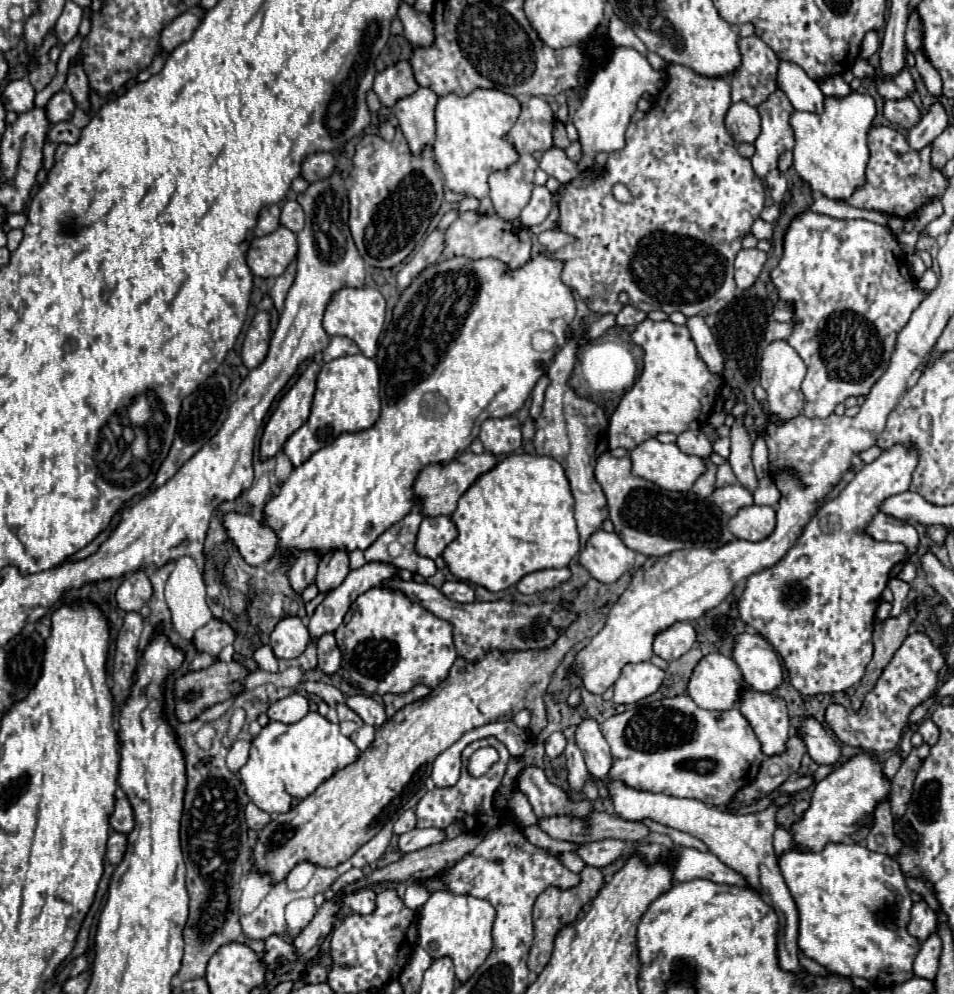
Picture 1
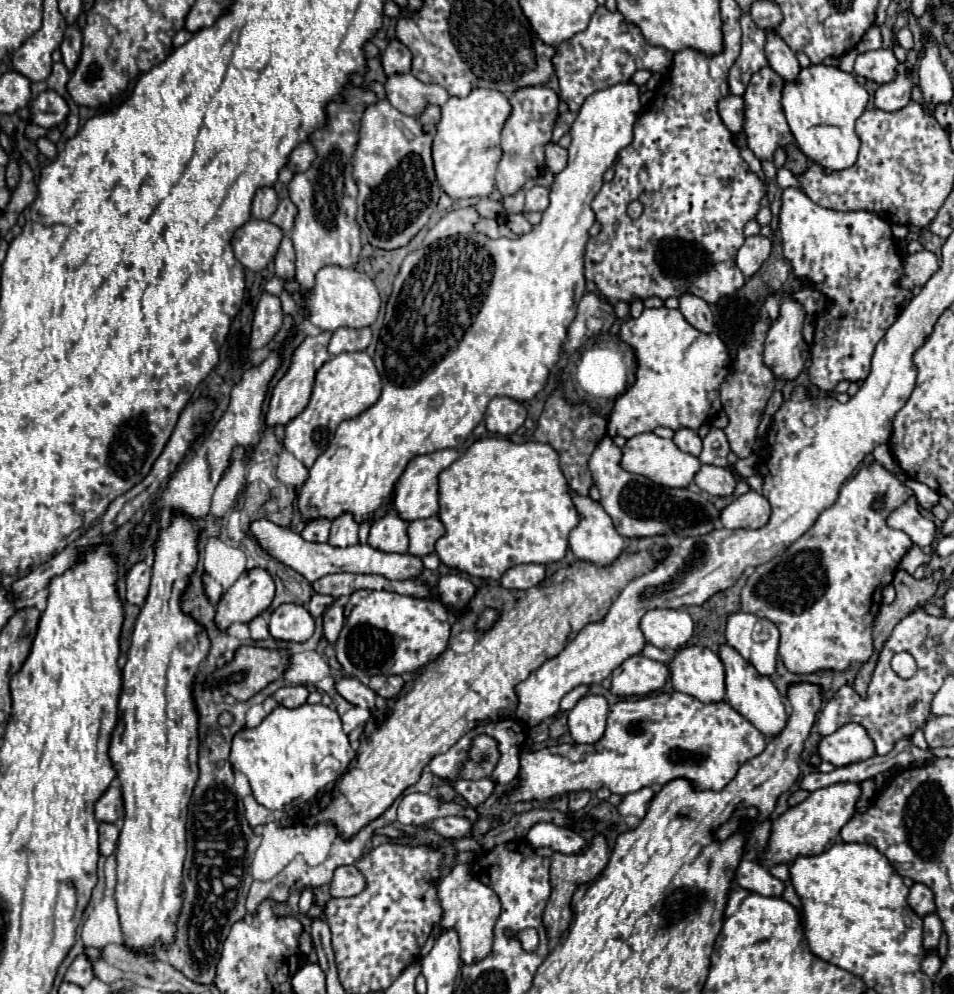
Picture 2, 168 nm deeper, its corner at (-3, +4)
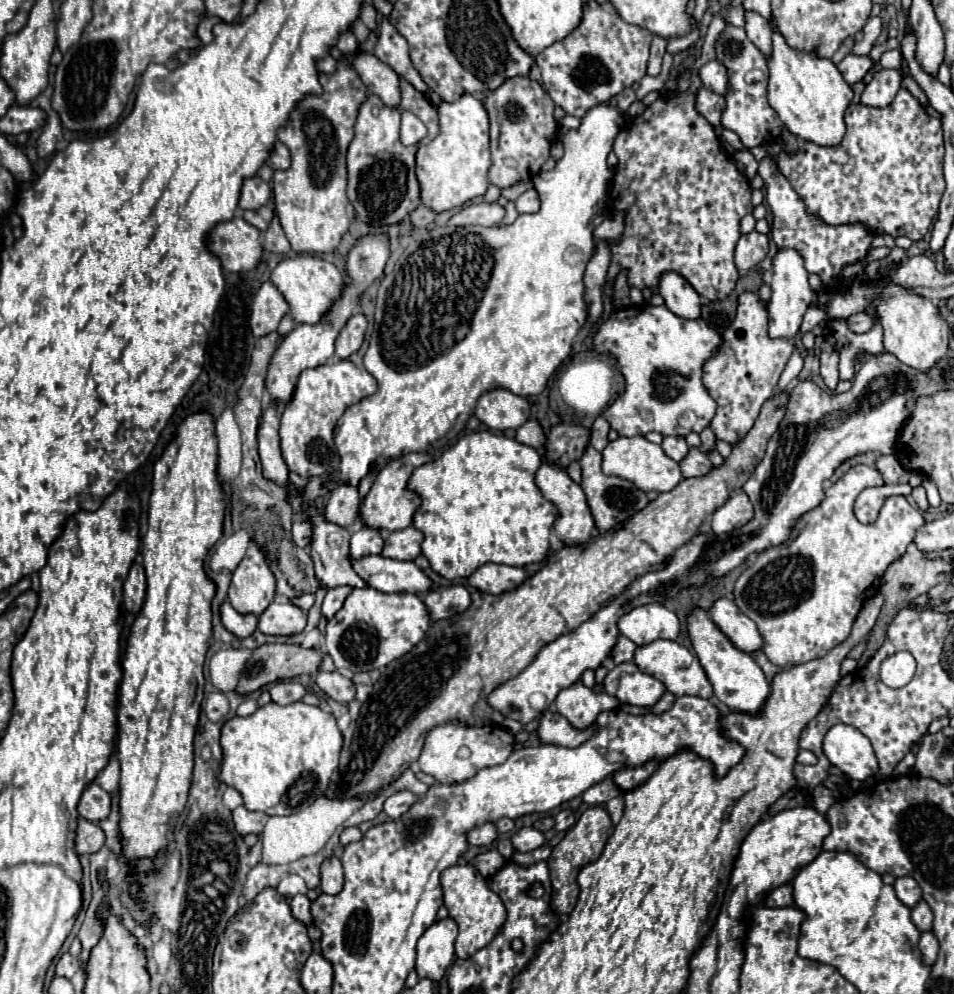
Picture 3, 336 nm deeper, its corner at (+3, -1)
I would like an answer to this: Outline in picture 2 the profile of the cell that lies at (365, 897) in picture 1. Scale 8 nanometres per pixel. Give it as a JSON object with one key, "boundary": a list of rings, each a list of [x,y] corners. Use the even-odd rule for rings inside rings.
{"boundary":[[[338,866],[330,884],[330,894],[334,898],[348,898],[348,896],[360,894],[364,886],[366,886],[366,880],[356,866]]]}

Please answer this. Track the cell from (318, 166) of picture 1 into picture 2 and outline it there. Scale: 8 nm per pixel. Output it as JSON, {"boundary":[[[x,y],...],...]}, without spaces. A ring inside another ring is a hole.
{"boundary":[[[302,142],[302,144],[298,144],[298,146],[290,152],[286,166],[288,166],[292,172],[306,172],[306,170],[310,168],[310,164],[314,162],[314,158],[316,158],[314,148],[312,148],[308,142]]]}

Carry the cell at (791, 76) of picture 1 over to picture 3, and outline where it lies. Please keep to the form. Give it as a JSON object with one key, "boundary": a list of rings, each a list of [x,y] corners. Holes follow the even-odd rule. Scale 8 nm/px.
{"boundary":[[[746,11],[746,35],[748,39],[764,53],[764,57],[768,59],[772,55],[772,29],[768,25],[768,21],[764,17],[760,17],[758,13]]]}

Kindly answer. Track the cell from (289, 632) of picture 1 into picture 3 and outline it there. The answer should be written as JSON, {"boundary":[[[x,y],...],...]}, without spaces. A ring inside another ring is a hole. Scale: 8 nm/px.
{"boundary":[[[272,603],[258,619],[258,629],[266,635],[298,635],[306,627],[306,615],[294,603]]]}

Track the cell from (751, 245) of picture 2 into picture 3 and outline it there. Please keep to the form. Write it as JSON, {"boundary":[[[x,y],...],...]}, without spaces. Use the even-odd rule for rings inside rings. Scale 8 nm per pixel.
{"boundary":[[[752,231],[748,235],[742,235],[736,243],[736,257],[734,263],[740,271],[748,271],[756,267],[768,253],[768,235],[762,235],[758,231]]]}

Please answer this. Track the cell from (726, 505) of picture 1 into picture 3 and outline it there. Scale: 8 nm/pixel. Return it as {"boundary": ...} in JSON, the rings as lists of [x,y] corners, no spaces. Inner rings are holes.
{"boundary":[[[692,447],[690,455],[686,455],[686,459],[680,461],[680,469],[682,469],[682,475],[686,479],[704,477],[712,471],[712,463],[710,463],[708,455],[704,455],[698,447]]]}

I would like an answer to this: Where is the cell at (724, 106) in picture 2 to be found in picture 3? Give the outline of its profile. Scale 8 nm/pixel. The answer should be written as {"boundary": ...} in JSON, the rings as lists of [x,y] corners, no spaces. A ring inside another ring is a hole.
{"boundary":[[[702,89],[702,91],[698,91],[696,107],[698,107],[698,113],[704,115],[714,127],[720,127],[722,113],[726,109],[726,99],[722,95],[714,95],[712,91]]]}

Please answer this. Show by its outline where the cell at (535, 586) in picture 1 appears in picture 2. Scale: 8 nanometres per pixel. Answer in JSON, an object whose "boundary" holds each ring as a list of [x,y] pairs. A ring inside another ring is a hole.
{"boundary":[[[518,564],[508,568],[498,582],[510,590],[528,590],[532,586],[538,586],[542,580],[544,580],[542,564]]]}

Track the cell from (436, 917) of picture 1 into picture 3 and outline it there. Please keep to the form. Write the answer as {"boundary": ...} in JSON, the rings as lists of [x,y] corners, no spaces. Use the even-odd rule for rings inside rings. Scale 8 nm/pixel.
{"boundary":[[[452,865],[440,875],[440,885],[444,891],[444,907],[448,909],[450,919],[458,925],[456,939],[456,957],[468,959],[482,947],[486,947],[506,919],[506,909],[498,895],[488,889],[484,877],[472,865]]]}

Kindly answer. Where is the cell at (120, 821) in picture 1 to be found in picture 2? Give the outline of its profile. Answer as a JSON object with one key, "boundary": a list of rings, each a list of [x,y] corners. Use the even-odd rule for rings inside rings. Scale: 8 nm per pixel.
{"boundary":[[[108,788],[96,802],[94,806],[94,814],[98,818],[98,822],[114,822],[118,818],[124,816],[124,802],[122,802],[122,794],[118,788]]]}

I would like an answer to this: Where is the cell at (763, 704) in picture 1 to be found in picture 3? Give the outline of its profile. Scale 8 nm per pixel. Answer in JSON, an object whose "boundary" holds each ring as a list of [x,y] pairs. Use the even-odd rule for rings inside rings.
{"boundary":[[[694,609],[692,615],[688,617],[688,633],[692,639],[692,647],[714,687],[714,695],[718,697],[718,701],[734,713],[758,715],[770,695],[770,685],[762,669],[756,665],[756,661],[750,655],[738,651],[702,609]]]}

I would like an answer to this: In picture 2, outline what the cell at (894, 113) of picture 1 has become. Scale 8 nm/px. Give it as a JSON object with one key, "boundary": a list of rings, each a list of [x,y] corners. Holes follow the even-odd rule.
{"boundary":[[[914,49],[908,52],[906,62],[898,62],[896,66],[896,78],[892,82],[880,84],[876,94],[874,94],[874,106],[886,112],[894,112],[904,108],[910,98],[912,98],[912,68],[916,60],[920,58],[920,53]]]}

